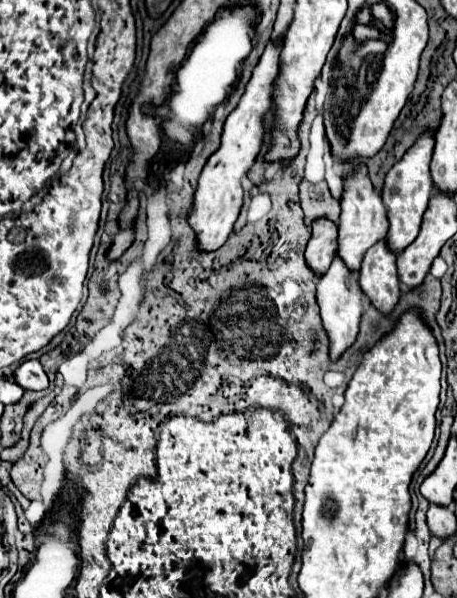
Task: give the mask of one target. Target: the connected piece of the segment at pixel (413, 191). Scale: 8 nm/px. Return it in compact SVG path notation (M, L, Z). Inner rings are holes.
M425 130L425 134L421 134L421 138L417 138L417 142L405 152L405 158L401 158L401 162L397 162L385 178L381 196L383 196L383 204L387 208L387 218L389 218L387 244L393 248L393 252L401 252L419 234L423 212L427 208L431 192L435 190L431 170L429 170L433 146L435 146L433 130Z

